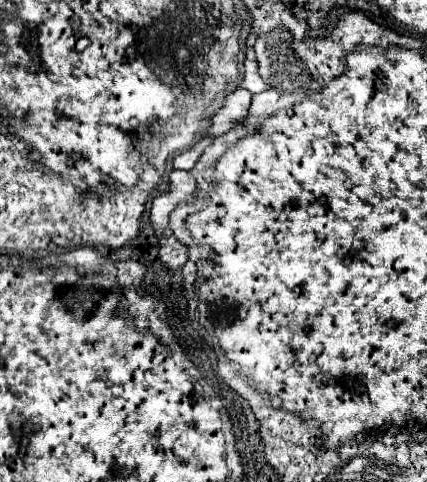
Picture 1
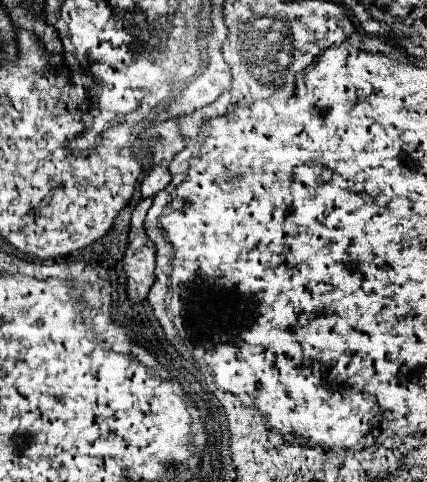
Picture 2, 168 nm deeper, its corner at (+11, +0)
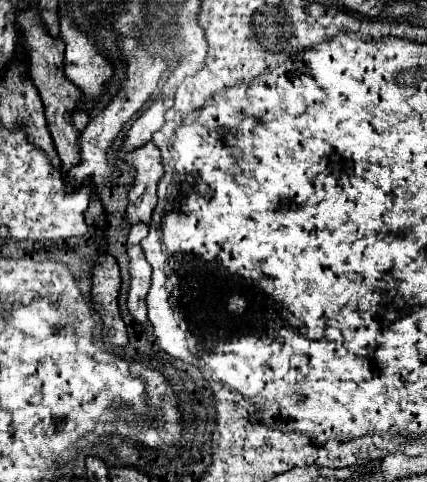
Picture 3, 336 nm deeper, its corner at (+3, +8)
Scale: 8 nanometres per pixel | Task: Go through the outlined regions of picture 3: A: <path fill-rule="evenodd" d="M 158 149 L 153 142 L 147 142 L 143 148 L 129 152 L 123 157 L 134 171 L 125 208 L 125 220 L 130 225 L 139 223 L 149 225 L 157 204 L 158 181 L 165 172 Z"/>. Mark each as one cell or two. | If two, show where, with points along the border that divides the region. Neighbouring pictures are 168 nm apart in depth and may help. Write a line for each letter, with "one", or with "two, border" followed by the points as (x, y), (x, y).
A: one

